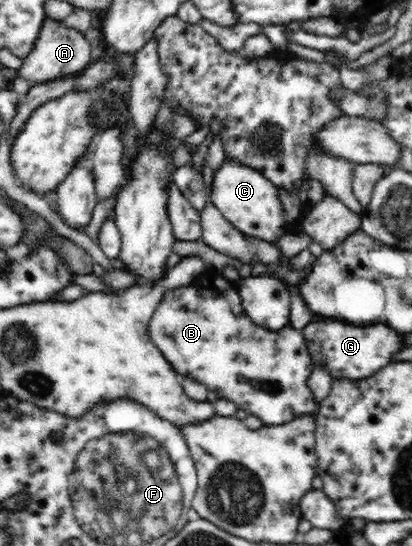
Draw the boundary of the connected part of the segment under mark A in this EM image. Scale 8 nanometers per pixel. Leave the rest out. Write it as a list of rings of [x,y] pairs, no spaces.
[[[47,17],[43,21],[43,28],[39,32],[39,38],[30,53],[22,58],[23,64],[17,69],[18,76],[29,82],[30,86],[43,84],[49,80],[59,80],[67,76],[81,74],[89,62],[91,62],[92,52],[91,44],[85,39],[83,33],[66,28],[60,21]]]

